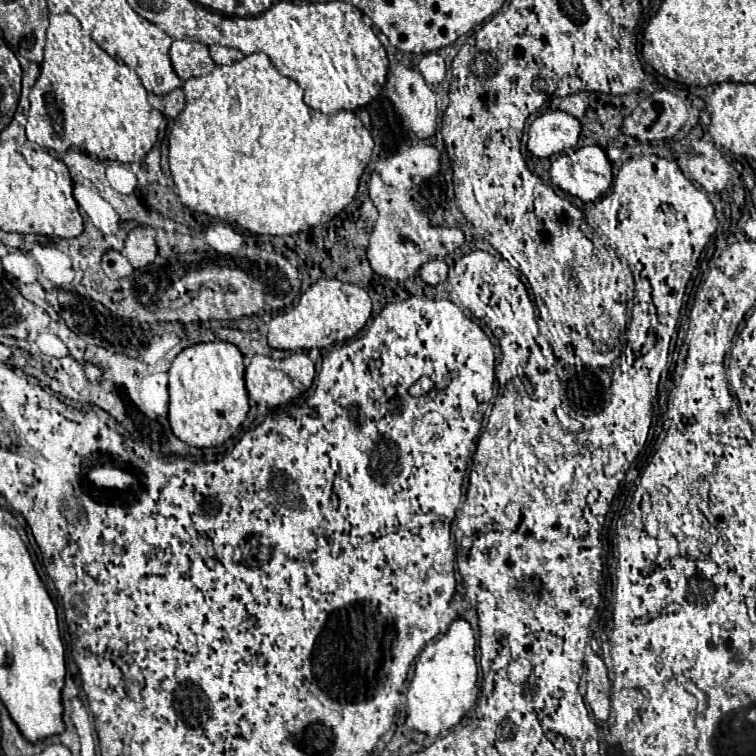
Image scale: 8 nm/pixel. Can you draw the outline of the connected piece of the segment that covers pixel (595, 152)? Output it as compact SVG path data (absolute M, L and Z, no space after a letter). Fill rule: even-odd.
M588 145L554 159L550 167L550 181L572 197L594 201L610 189L612 167L600 147Z

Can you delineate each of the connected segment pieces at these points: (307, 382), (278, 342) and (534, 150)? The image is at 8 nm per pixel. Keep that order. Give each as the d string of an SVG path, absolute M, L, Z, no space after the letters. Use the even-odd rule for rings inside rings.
M292 353L284 359L270 359L266 355L254 355L244 369L244 383L249 399L264 407L276 407L288 399L295 399L296 395L308 391L314 381L314 365L306 353Z
M318 279L302 293L300 301L292 309L272 317L272 321L268 323L268 333L266 333L268 345L272 349L292 349L292 351L296 351L296 349L312 349L312 347L320 347L320 349L330 347L332 343L344 341L348 337L352 337L354 333L358 333L366 325L366 321L370 319L370 311L372 311L372 301L366 295L366 291L360 289L358 285L342 283L338 279Z
M550 111L532 121L528 129L528 151L536 157L550 157L578 143L580 123L564 111Z

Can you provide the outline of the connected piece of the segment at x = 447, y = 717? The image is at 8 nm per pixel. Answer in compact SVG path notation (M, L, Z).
M462 619L454 621L448 631L434 643L430 643L418 657L416 661L416 673L412 677L412 683L406 693L406 709L408 709L408 719L412 727L420 733L430 737L440 737L448 731L452 731L470 709L473 709L478 697L478 664L476 661L475 646L477 637L470 629L470 625Z

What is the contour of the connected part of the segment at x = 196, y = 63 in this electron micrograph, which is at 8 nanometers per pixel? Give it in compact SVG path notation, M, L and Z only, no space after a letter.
M172 41L170 63L180 81L206 75L214 69L214 63L208 55L208 47L198 41Z

